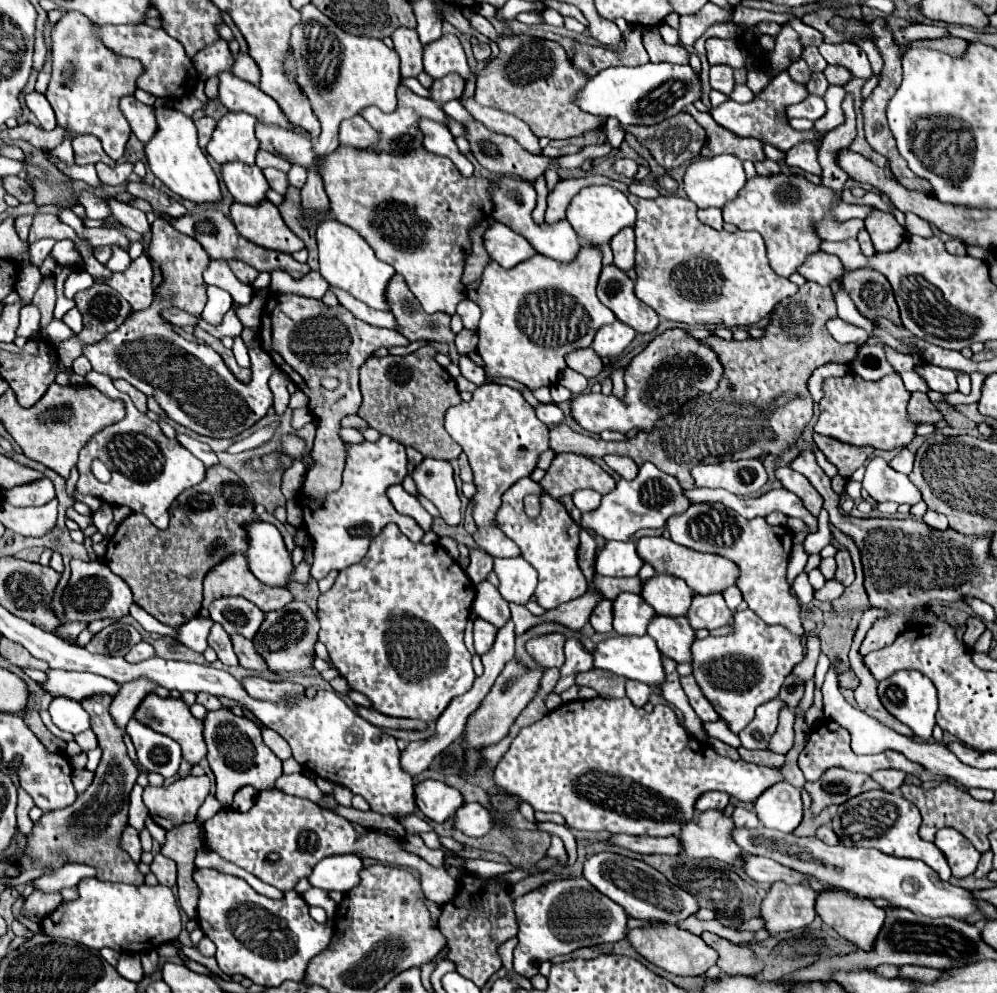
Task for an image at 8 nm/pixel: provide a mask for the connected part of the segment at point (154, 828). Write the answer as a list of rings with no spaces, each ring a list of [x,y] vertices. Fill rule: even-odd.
[[[147,816],[147,818],[145,818],[145,828],[151,832],[151,836],[153,836],[155,840],[159,840],[159,844],[163,844],[163,840],[165,840],[166,836],[166,831],[163,830],[159,824],[155,824],[151,816]]]

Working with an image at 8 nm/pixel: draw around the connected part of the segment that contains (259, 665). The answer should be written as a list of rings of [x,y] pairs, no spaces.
[[[231,636],[233,640],[233,648],[235,648],[235,654],[239,656],[239,664],[243,668],[251,668],[251,670],[257,670],[261,674],[273,674],[273,670],[269,670],[267,662],[261,658],[261,654],[255,650],[255,644],[243,636]]]

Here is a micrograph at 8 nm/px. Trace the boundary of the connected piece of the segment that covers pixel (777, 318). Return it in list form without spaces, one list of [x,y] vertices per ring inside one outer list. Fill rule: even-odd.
[[[805,282],[795,296],[775,306],[775,312],[771,314],[773,320],[767,326],[767,334],[763,338],[749,338],[743,342],[735,342],[735,340],[729,342],[717,336],[703,338],[705,344],[711,344],[711,348],[715,348],[719,360],[723,360],[723,366],[725,366],[725,376],[719,388],[711,392],[709,396],[697,396],[695,400],[689,400],[681,408],[681,412],[665,416],[661,420],[661,426],[657,426],[653,432],[641,432],[639,436],[630,440],[607,442],[601,438],[589,438],[589,436],[577,434],[567,424],[559,424],[551,428],[551,450],[555,450],[555,454],[575,452],[575,454],[591,458],[619,453],[633,458],[637,466],[641,466],[643,462],[653,462],[659,470],[677,476],[685,490],[693,488],[691,468],[697,464],[719,464],[725,460],[761,458],[765,454],[779,456],[787,448],[795,446],[797,438],[801,438],[807,422],[813,416],[813,400],[807,390],[807,380],[813,374],[813,370],[829,362],[849,364],[855,356],[855,350],[857,350],[855,344],[839,344],[827,332],[825,320],[831,316],[837,316],[837,306],[835,306],[831,288],[815,284],[815,282]]]

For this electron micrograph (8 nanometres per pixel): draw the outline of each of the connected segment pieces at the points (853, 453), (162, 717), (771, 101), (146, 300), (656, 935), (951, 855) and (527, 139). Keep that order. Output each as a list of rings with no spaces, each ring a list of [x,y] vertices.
[[[815,434],[813,440],[817,448],[827,456],[827,460],[831,460],[831,464],[835,464],[839,468],[839,474],[845,478],[849,478],[859,466],[863,466],[875,450],[873,446],[853,446],[823,434]]]
[[[151,694],[137,708],[135,718],[173,738],[183,750],[183,760],[189,764],[199,764],[207,756],[203,742],[203,722],[189,712],[189,706],[181,698],[159,698]]]
[[[779,72],[771,82],[769,86],[757,94],[757,100],[755,102],[749,102],[749,104],[739,104],[735,100],[727,100],[725,104],[717,106],[717,108],[711,108],[711,116],[715,118],[717,124],[721,124],[723,128],[735,132],[737,136],[753,136],[761,142],[769,142],[771,146],[787,152],[793,144],[799,144],[803,140],[813,140],[817,138],[819,134],[807,130],[807,132],[797,132],[789,126],[789,120],[785,120],[783,112],[789,104],[793,102],[801,102],[807,98],[807,90],[805,90],[805,84],[797,84],[789,78],[787,72]]]
[[[139,256],[137,260],[131,262],[131,266],[123,272],[113,272],[111,278],[103,280],[99,278],[97,282],[105,282],[111,288],[115,288],[129,304],[133,310],[143,310],[149,308],[153,300],[153,290],[151,290],[151,264],[147,256]]]
[[[649,922],[647,926],[627,930],[627,940],[643,958],[647,958],[655,966],[659,966],[671,974],[677,974],[677,976],[701,976],[709,966],[713,966],[717,962],[717,952],[713,948],[709,948],[693,932],[679,928],[679,924]]]
[[[941,828],[935,834],[935,846],[947,856],[947,862],[953,870],[955,878],[965,878],[975,872],[981,854],[973,848],[973,844],[955,828]]]
[[[473,98],[465,100],[463,106],[475,116],[475,120],[479,120],[491,132],[497,132],[497,134],[505,134],[505,136],[515,138],[529,152],[541,152],[539,138],[531,132],[531,128],[523,120],[515,118],[513,114],[505,114],[505,112],[501,112],[497,108],[479,106]]]

